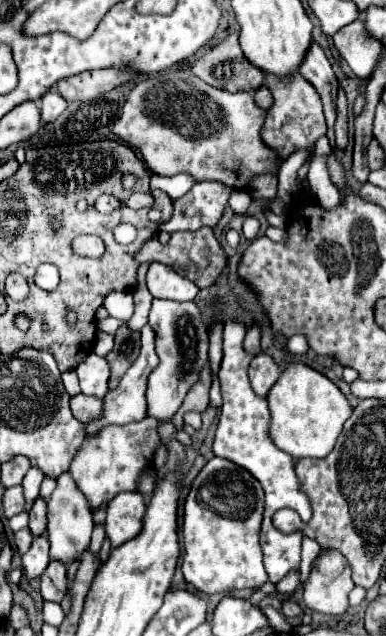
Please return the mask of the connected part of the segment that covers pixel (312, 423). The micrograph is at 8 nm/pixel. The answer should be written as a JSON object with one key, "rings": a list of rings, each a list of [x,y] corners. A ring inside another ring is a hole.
{"rings":[[[290,363],[286,371],[282,371],[280,379],[268,393],[268,405],[272,415],[270,437],[278,449],[294,459],[326,457],[332,451],[344,421],[352,413],[352,405],[344,393],[326,375],[304,363]]]}

